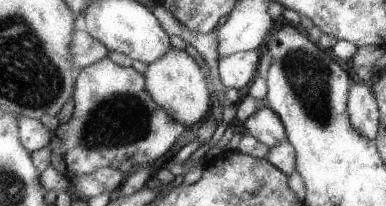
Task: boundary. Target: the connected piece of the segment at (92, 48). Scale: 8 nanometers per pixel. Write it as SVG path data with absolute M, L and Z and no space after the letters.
M80 25L77 26L74 34L72 34L70 48L70 60L72 60L73 65L78 66L78 68L88 67L102 58L107 58L108 54L109 51L102 42L92 38Z

